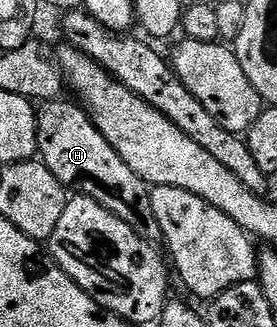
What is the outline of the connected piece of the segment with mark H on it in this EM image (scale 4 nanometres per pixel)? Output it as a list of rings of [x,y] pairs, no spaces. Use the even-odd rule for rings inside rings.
[[[46,101],[37,108],[38,113],[38,155],[41,162],[51,171],[63,187],[81,189],[104,209],[108,209],[120,221],[124,221],[137,235],[149,243],[163,242],[160,221],[152,213],[151,184],[124,165],[124,157],[108,145],[104,133],[77,102]]]

